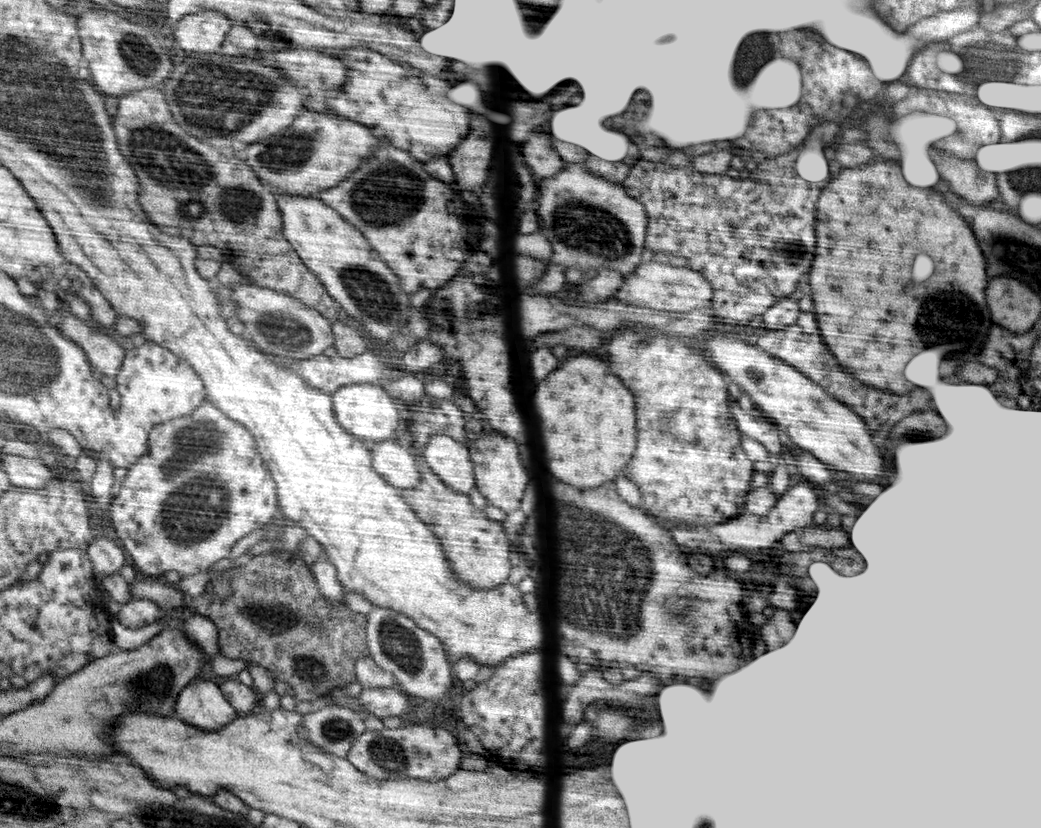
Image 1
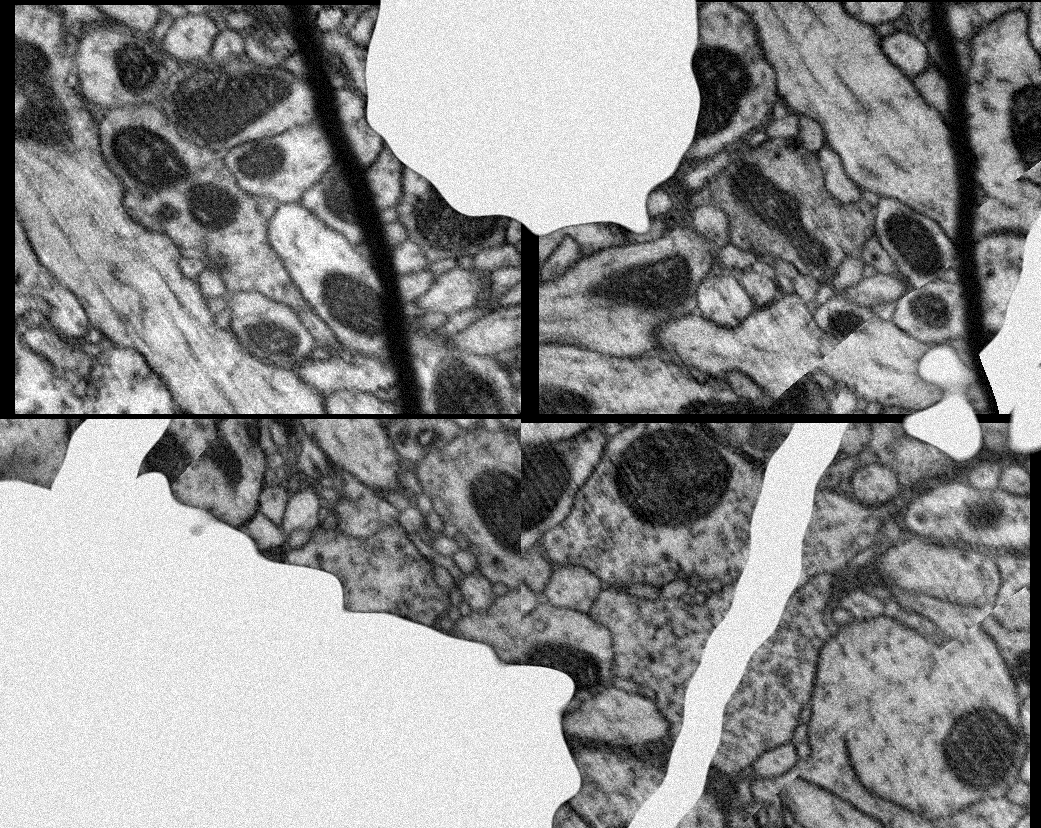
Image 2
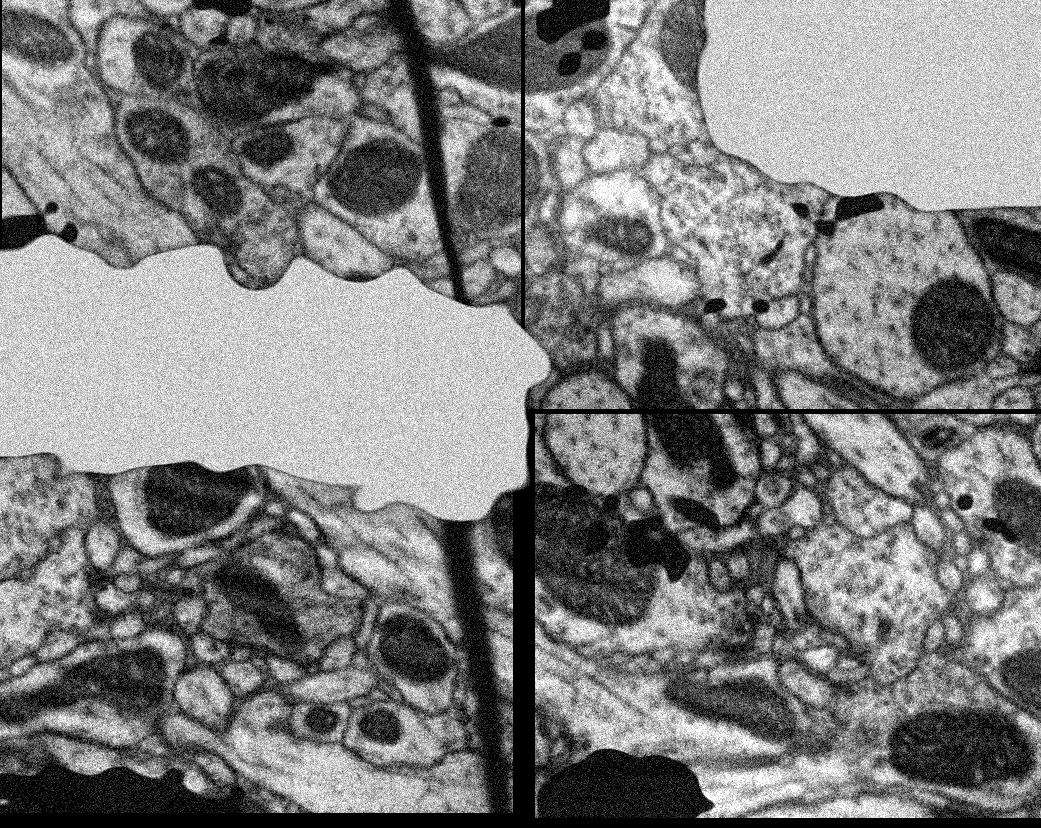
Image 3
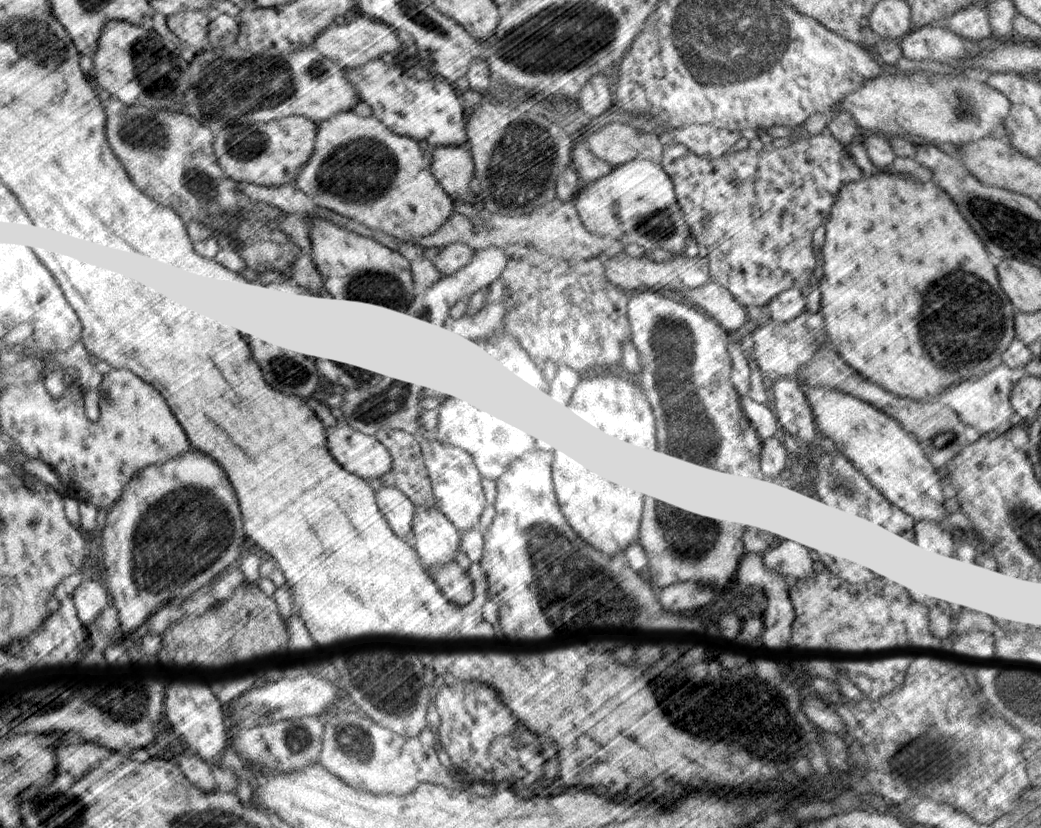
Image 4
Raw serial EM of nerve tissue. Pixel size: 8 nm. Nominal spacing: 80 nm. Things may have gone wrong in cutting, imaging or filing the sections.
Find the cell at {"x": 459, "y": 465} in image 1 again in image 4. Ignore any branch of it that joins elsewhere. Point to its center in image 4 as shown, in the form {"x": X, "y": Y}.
{"x": 436, "y": 539}

